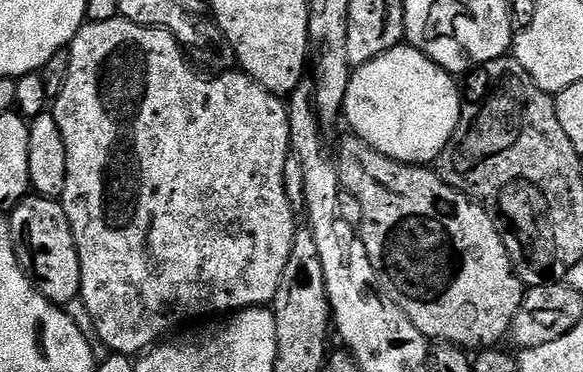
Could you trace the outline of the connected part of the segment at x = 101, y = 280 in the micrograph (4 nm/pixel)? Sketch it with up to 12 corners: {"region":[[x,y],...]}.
{"region":[[84,25],[50,112],[111,353],[271,304],[287,105]]}

